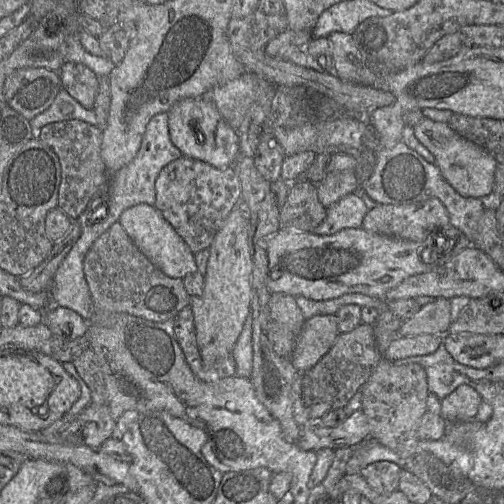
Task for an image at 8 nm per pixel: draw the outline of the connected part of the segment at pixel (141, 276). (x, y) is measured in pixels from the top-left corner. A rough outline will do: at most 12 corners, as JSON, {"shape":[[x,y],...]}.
{"shape":[[115,222],[83,261],[95,319],[153,322],[189,305]]}

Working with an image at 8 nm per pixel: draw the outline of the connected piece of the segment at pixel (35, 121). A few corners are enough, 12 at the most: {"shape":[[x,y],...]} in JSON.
{"shape":[[62,88],[50,107],[29,121],[37,138],[44,126],[74,119],[98,125],[85,108]]}

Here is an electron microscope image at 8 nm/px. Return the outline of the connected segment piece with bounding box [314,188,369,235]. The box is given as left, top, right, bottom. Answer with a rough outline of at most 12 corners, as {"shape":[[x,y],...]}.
{"shape":[[361,188],[327,207],[314,233],[360,228],[369,210]]}

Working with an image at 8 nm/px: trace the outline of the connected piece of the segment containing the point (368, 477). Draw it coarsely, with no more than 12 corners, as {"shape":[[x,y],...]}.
{"shape":[[376,461],[359,470],[380,494],[399,489],[401,468]]}

